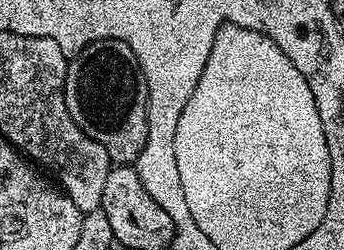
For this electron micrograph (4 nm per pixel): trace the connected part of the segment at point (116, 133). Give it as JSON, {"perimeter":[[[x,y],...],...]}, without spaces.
{"perimeter":[[[101,39],[86,45],[67,62],[63,94],[73,123],[89,139],[97,139],[105,147],[111,162],[134,166],[147,142],[149,106],[147,81],[131,48],[117,39]]]}

